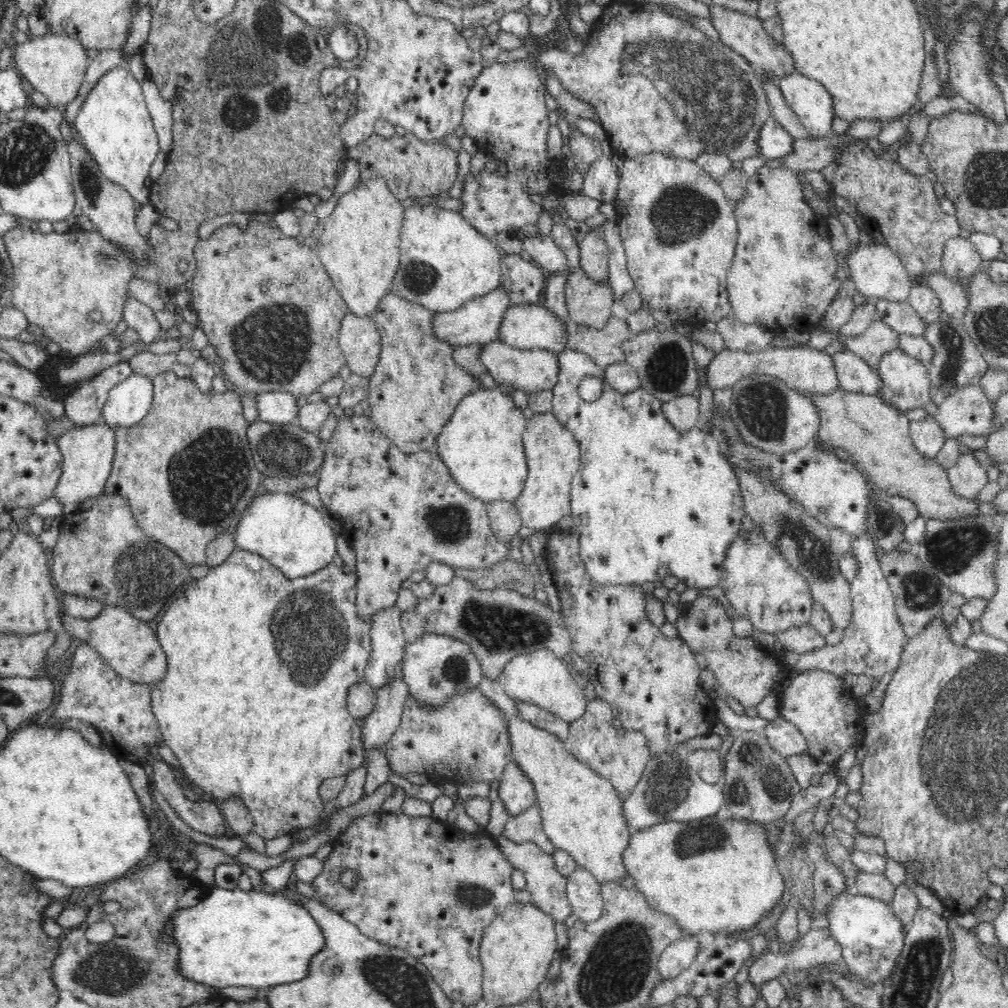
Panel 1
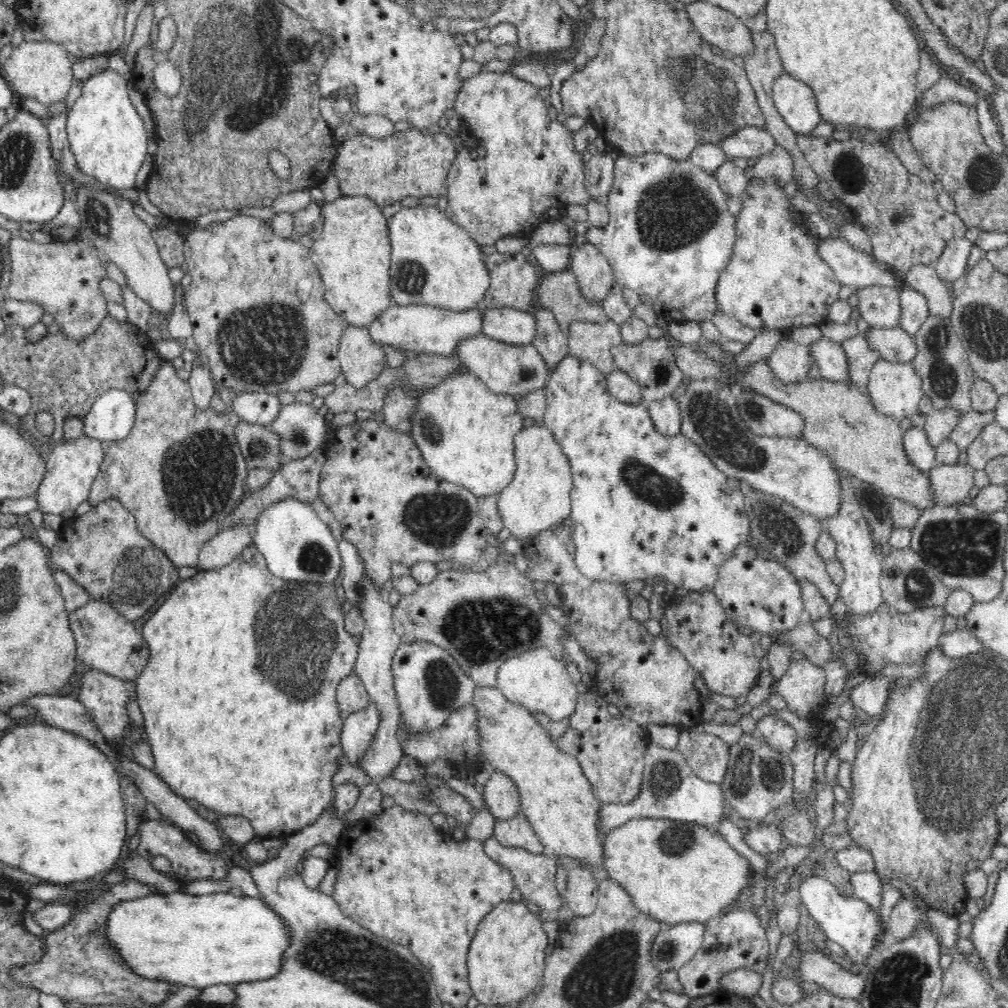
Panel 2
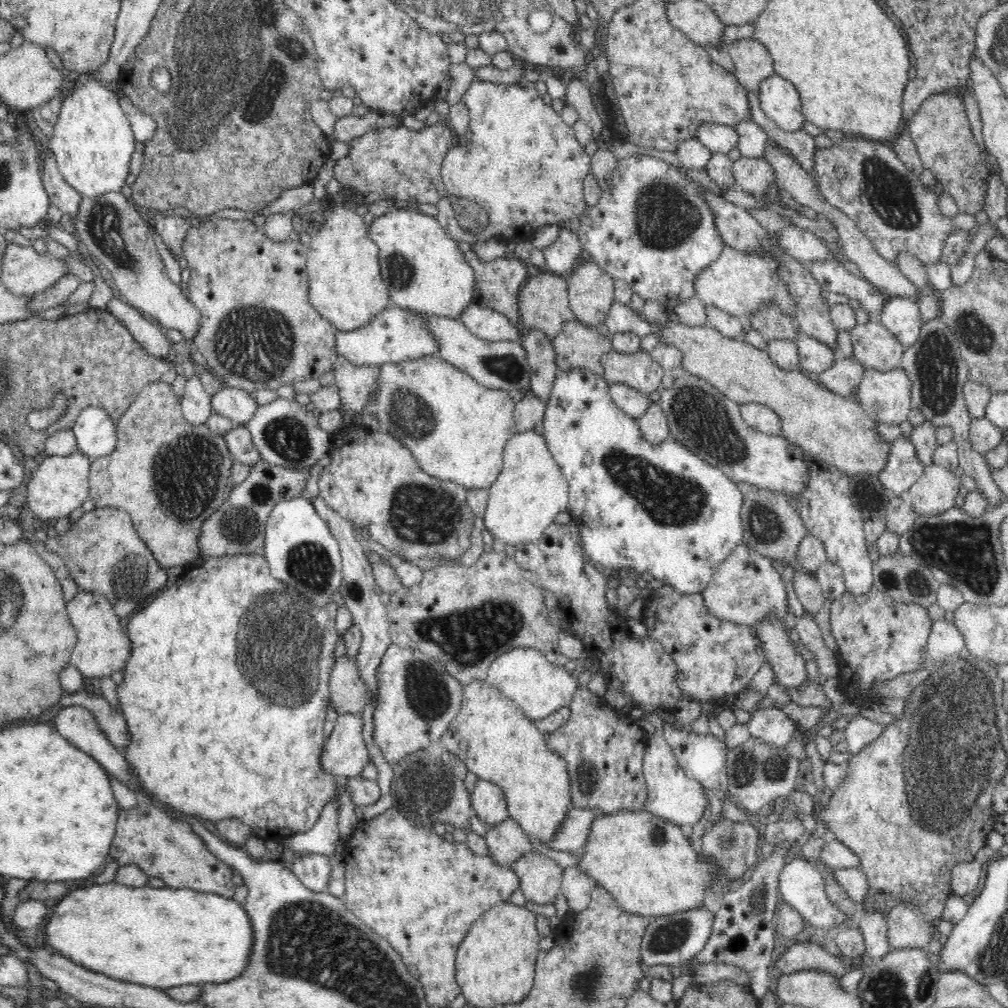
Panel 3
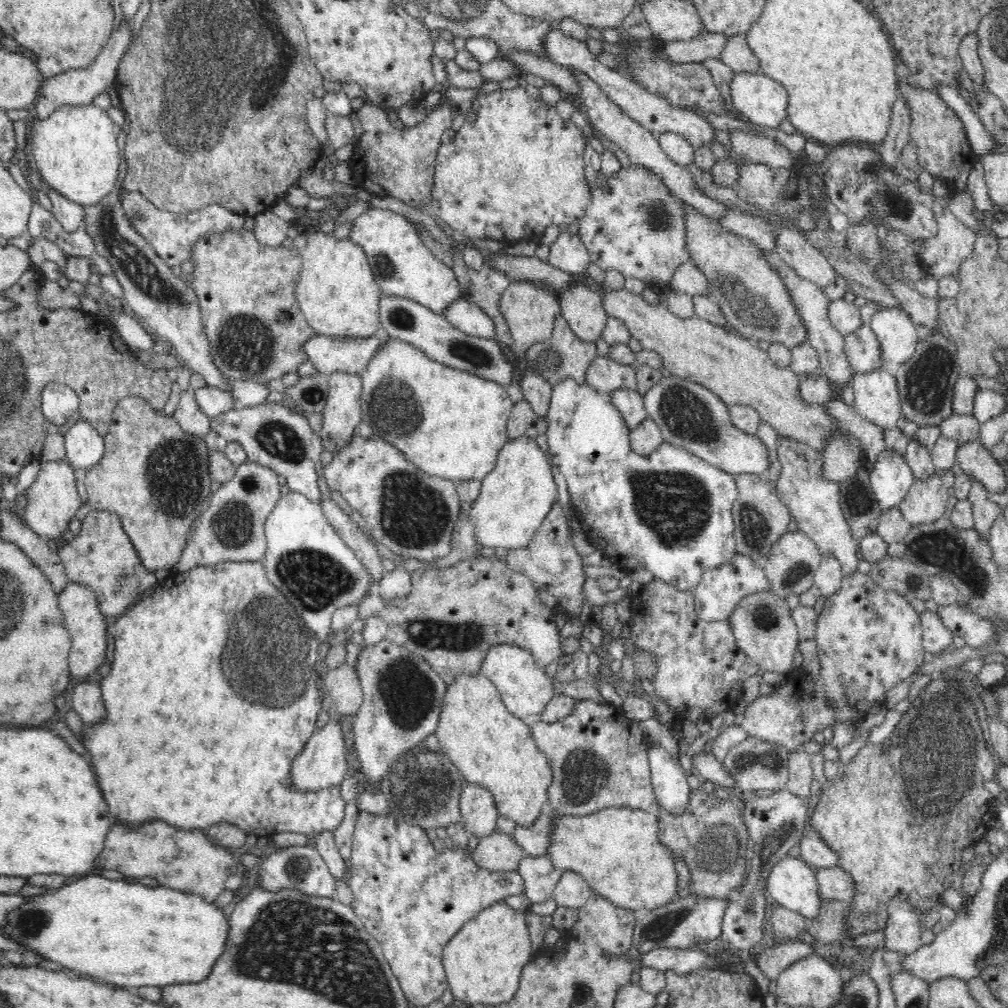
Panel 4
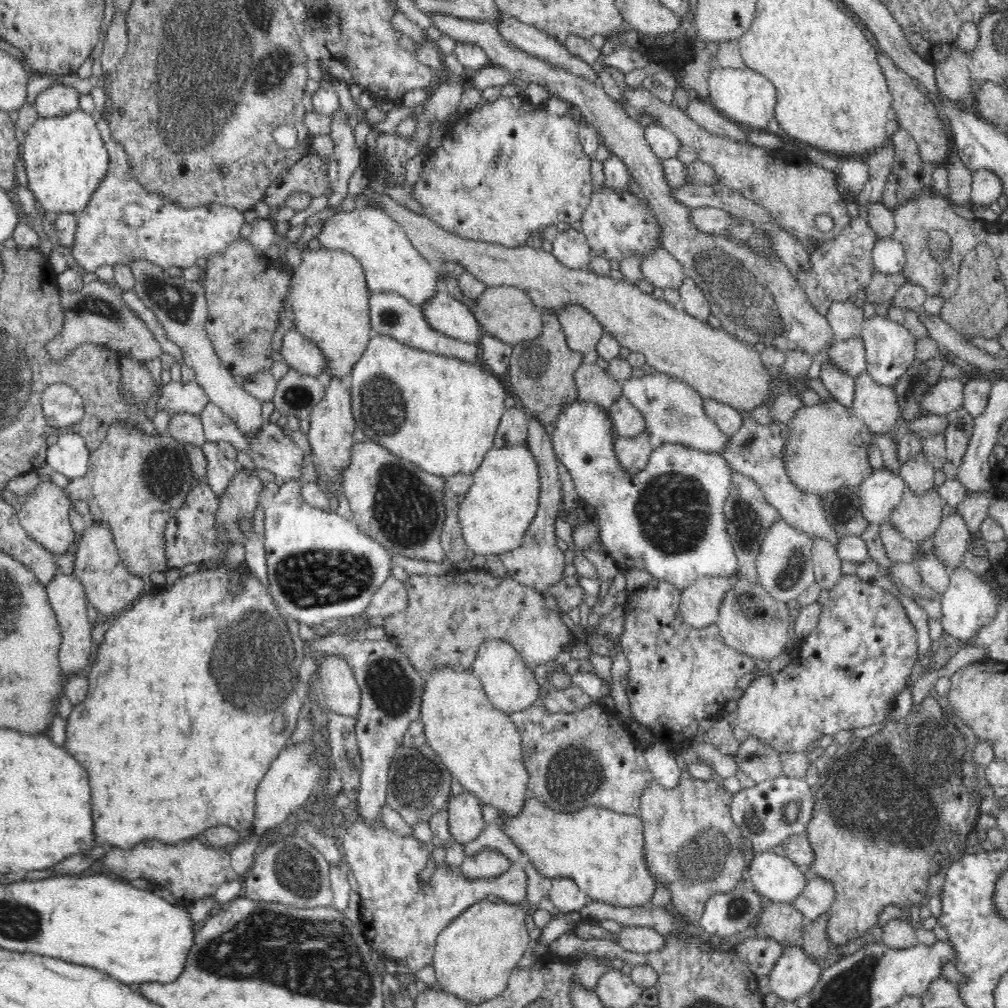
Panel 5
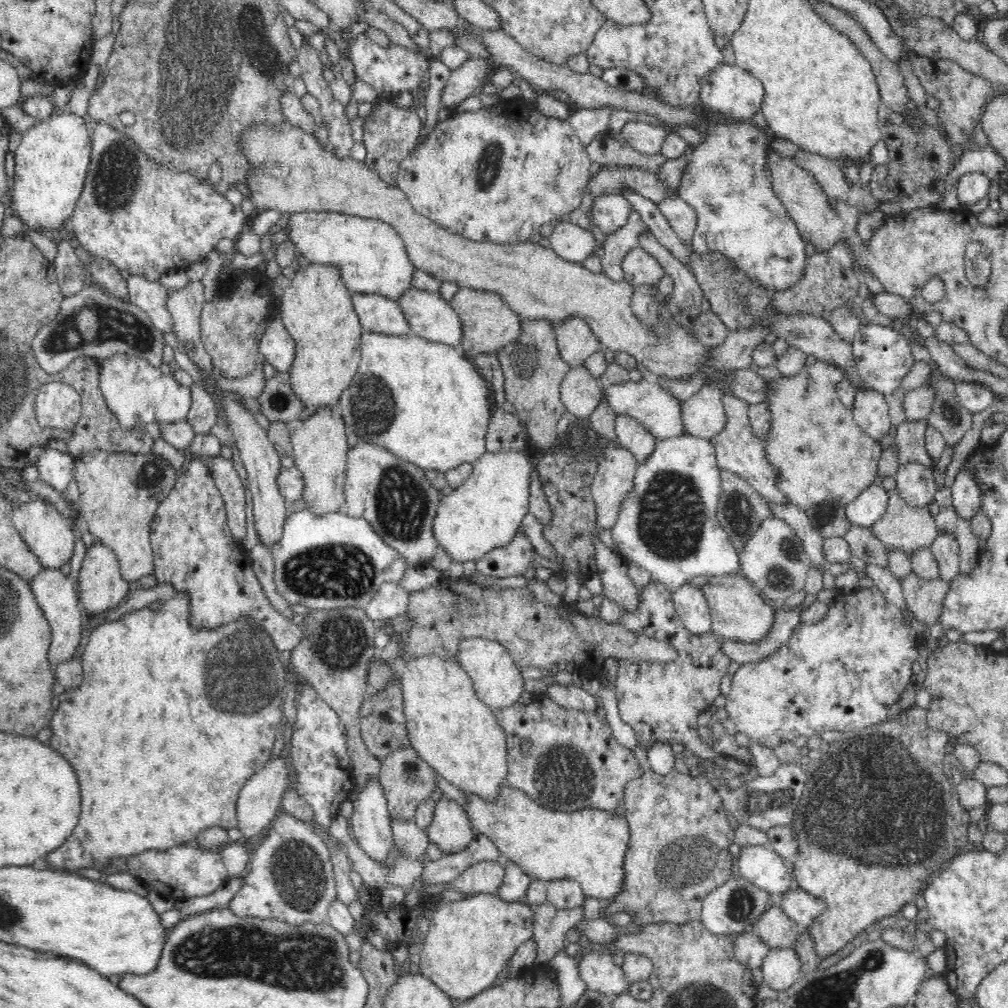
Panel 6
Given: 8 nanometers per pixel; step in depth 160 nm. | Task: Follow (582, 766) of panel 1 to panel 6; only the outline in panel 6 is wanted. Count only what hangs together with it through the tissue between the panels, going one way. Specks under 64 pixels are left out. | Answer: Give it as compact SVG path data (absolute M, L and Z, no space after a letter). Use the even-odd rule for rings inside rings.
M436 654L414 656L398 663L399 680L404 697L404 716L408 725L410 746L418 752L420 758L430 765L437 775L459 787L466 794L494 802L500 794L500 786L506 784L508 776L508 751L506 751L506 733L498 725L494 710L485 705L476 695L472 679L457 660L440 658Z

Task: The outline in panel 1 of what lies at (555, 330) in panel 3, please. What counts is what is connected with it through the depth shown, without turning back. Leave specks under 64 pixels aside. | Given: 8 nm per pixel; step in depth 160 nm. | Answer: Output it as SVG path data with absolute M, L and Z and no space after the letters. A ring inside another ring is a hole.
M580 268L568 274L566 307L578 325L601 328L612 317L614 291L608 280L594 281Z

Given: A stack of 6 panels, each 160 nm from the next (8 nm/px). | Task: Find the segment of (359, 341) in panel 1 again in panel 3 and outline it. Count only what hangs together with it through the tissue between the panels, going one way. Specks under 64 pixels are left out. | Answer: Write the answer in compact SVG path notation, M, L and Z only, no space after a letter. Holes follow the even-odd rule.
M340 355L333 372L340 399L343 400L340 412L344 421L340 426L344 426L365 410L376 378L380 376L380 365L354 365Z

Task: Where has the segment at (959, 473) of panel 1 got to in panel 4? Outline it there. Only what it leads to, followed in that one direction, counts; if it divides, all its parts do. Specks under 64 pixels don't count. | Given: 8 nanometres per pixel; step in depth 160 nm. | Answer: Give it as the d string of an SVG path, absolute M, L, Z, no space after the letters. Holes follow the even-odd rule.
M938 472L926 482L915 478L908 494L898 504L898 509L911 526L936 522L944 516L949 496Z

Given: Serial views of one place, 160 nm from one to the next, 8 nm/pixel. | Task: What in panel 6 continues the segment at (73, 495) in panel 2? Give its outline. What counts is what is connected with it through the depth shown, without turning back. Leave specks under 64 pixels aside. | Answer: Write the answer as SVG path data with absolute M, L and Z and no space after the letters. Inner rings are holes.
M32 498L29 503L15 504L12 512L14 528L26 542L32 553L40 559L43 568L60 568L72 558L77 536L70 520L57 512L54 505L40 498Z

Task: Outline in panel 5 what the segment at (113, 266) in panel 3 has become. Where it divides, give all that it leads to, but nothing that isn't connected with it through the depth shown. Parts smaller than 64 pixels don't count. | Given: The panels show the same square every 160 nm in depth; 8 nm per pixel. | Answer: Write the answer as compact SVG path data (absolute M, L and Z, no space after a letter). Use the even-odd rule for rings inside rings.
M136 259L128 264L134 275L133 291L142 300L146 308L150 308L156 320L162 324L166 336L180 347L185 362L195 372L195 381L206 394L209 401L221 408L245 435L256 434L262 424L262 402L243 389L234 381L230 371L221 363L214 350L208 333L205 331L205 322L208 316L208 305L200 281L189 281L183 276L171 277L167 270L156 266L150 261Z

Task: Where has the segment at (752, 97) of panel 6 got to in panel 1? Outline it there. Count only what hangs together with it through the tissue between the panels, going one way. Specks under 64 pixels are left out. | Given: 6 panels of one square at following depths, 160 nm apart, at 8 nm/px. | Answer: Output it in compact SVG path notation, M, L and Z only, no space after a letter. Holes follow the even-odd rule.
M797 71L778 80L778 87L788 106L812 137L826 137L831 133L833 118L832 97L826 87Z

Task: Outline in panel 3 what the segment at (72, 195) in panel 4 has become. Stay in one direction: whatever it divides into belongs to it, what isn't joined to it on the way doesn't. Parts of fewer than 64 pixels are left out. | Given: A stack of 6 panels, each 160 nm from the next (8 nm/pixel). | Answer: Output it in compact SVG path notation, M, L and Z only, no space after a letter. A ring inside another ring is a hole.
M118 79L109 83L96 80L82 83L66 100L62 100L52 136L48 136L48 152L54 153L56 165L64 181L72 185L81 194L81 197L96 198L108 192L121 191L130 174L130 160L136 150L135 136L128 117L120 107L118 94L123 94L122 83Z

